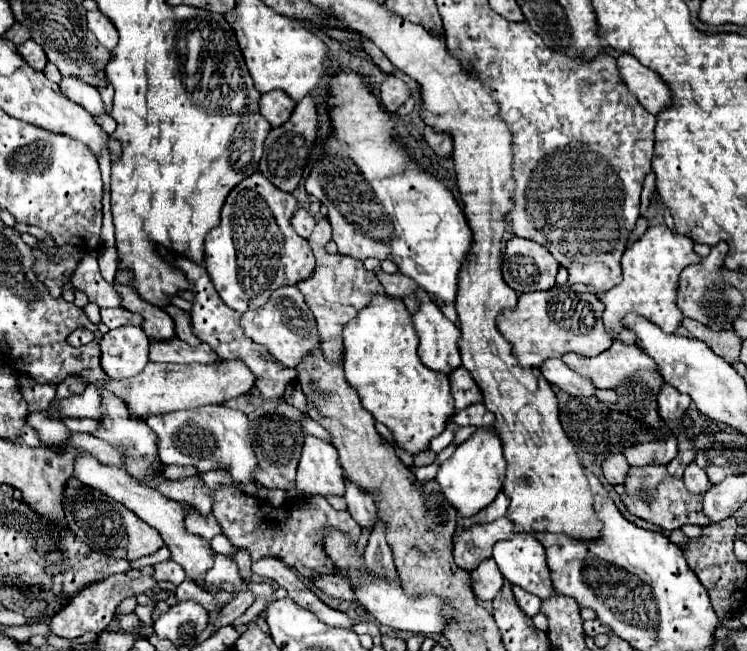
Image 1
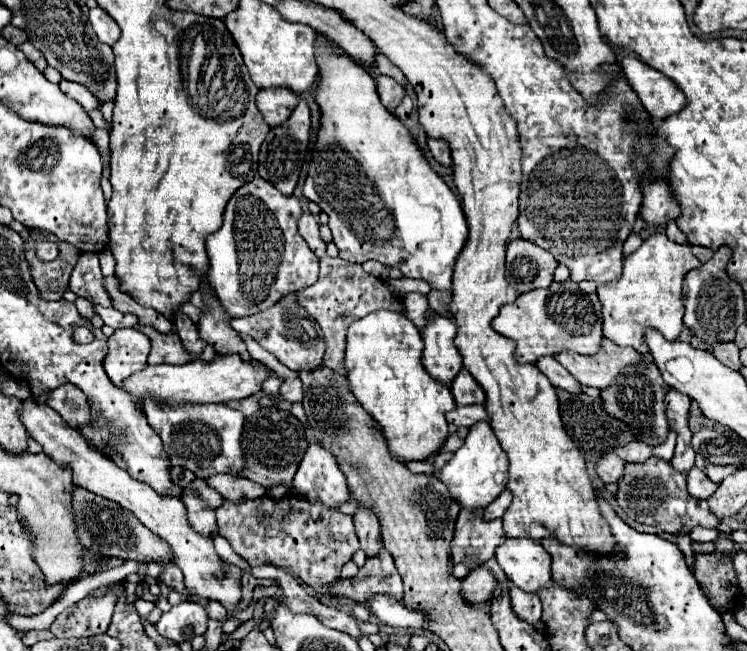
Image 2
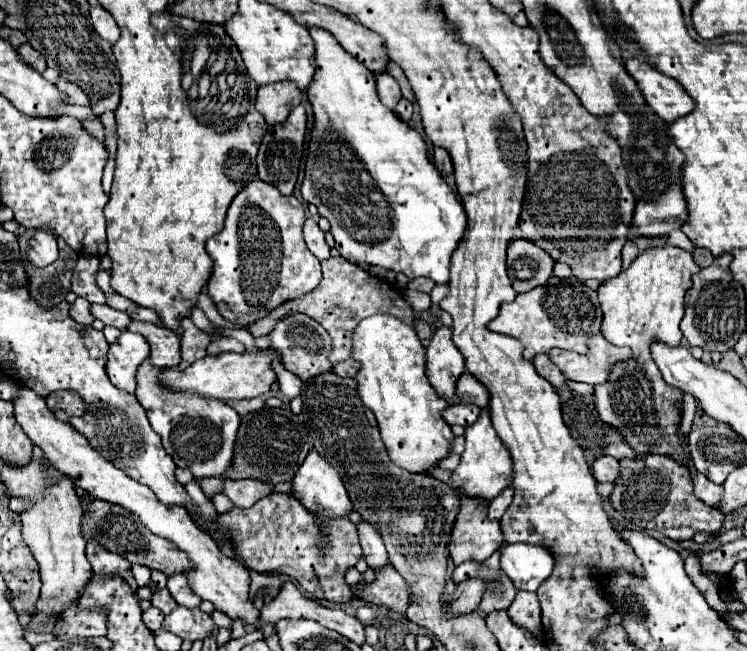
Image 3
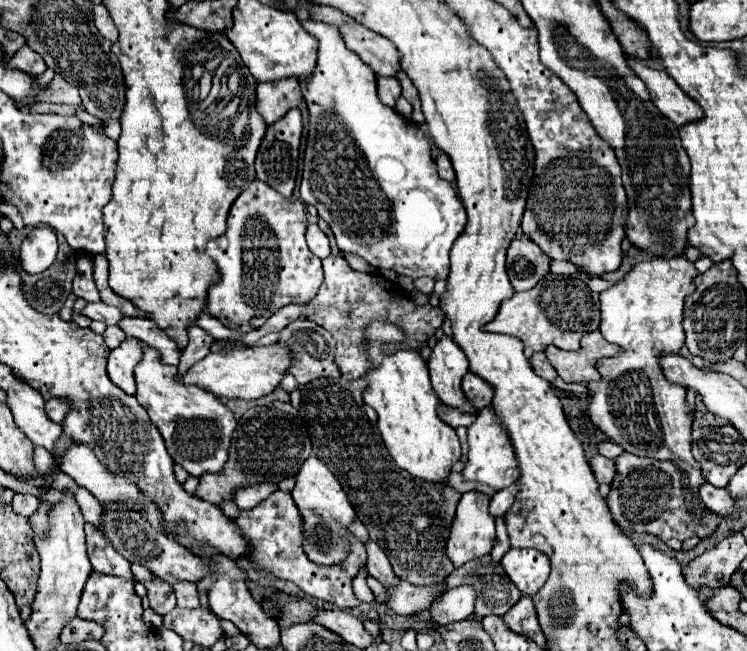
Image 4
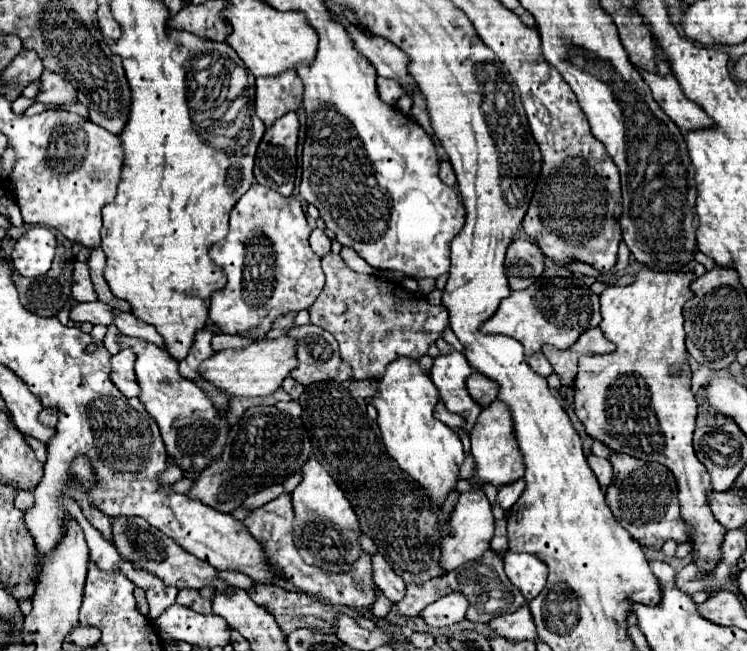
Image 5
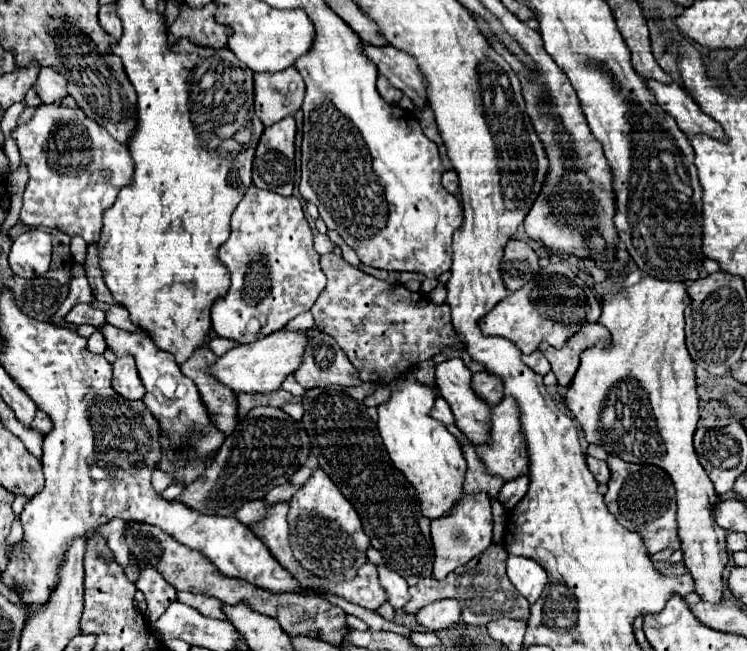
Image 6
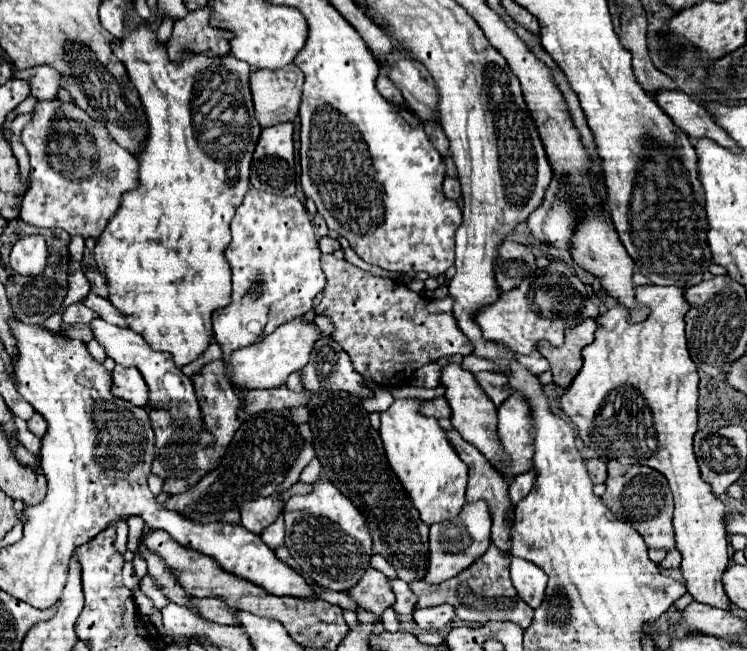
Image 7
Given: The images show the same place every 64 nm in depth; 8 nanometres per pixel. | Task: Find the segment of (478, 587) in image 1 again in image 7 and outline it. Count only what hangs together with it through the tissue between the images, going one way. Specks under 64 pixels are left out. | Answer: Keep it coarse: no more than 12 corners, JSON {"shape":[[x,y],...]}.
{"shape":[[450,604],[414,610],[422,630],[442,630],[454,622]]}

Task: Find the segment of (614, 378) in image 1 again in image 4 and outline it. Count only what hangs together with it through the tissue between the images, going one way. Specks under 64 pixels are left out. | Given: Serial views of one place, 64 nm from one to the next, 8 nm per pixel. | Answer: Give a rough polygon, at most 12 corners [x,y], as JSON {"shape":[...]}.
{"shape":[[596,330],[578,352],[548,346],[546,358],[564,382],[600,380],[596,364],[622,352]]}

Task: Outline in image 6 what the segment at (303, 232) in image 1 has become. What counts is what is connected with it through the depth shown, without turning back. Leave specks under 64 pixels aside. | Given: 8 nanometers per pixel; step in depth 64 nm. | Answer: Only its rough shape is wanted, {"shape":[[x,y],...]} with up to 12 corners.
{"shape":[[314,234],[314,250],[318,254],[328,254],[334,250],[326,234]]}

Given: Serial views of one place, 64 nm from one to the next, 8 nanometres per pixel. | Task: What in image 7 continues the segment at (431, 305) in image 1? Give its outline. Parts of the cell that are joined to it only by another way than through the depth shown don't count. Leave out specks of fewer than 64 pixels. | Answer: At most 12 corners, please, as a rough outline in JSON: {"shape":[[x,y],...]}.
{"shape":[[460,364],[440,372],[452,426],[488,460],[504,456],[496,406]]}

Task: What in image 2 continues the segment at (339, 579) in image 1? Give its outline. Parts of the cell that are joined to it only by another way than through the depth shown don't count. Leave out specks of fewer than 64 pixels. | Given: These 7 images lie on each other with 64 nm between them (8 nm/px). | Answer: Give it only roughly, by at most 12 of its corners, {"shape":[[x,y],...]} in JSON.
{"shape":[[386,548],[366,558],[356,578],[328,586],[330,596],[364,602],[372,592],[402,598],[402,578]]}

